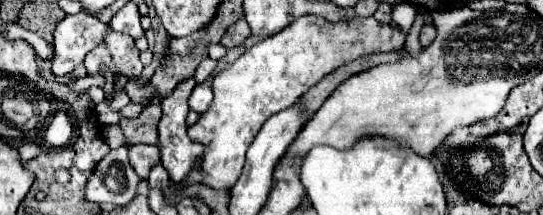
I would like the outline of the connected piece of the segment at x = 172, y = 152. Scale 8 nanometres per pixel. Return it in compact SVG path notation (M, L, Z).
M187 79L187 81L181 81L167 97L163 97L161 105L163 105L163 117L159 121L159 153L161 153L161 163L165 165L165 169L169 171L169 177L173 183L181 183L183 177L187 177L187 173L195 167L197 159L201 157L203 153L203 145L199 143L193 143L189 141L187 137L187 123L185 123L185 117L189 113L189 105L187 105L187 99L189 99L189 93L191 89L195 87L195 79Z

